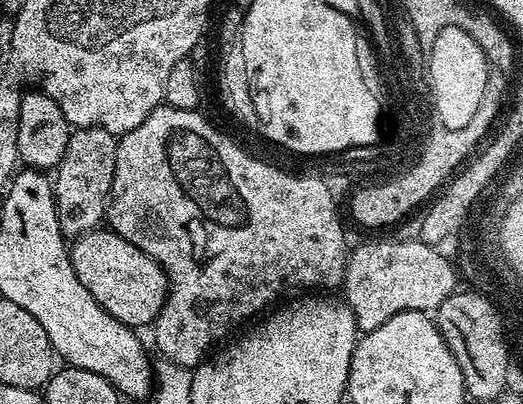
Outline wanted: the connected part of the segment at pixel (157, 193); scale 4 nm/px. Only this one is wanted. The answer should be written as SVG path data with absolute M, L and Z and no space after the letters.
M164 103L158 105L147 116L145 123L141 123L141 127L133 127L133 131L122 134L119 137L119 146L117 147L117 167L113 175L111 200L107 206L109 225L114 233L129 239L129 243L133 243L133 247L145 251L145 255L153 258L165 271L169 288L167 290L167 299L159 312L159 318L155 320L153 326L155 345L159 348L160 354L158 356L160 358L184 367L198 365L216 346L226 342L232 336L230 333L242 321L247 321L250 317L255 316L255 318L258 318L264 312L262 309L266 305L272 304L271 306L274 306L276 304L274 301L278 297L283 297L286 293L293 292L294 289L323 291L326 290L323 289L326 285L342 286L349 256L349 244L347 245L347 238L349 237L343 228L344 218L341 214L339 215L339 205L333 195L329 193L329 188L327 188L322 176L309 177L309 175L302 175L295 183L289 183L289 179L283 178L283 172L278 169L275 163L266 165L265 162L250 157L243 149L225 149L225 137L222 131L214 129L201 114L202 112L193 109L178 109Z

